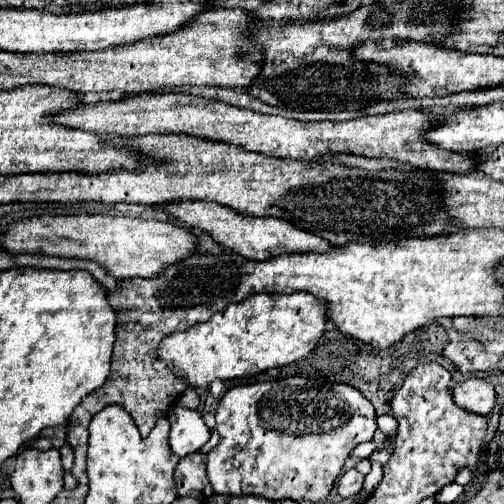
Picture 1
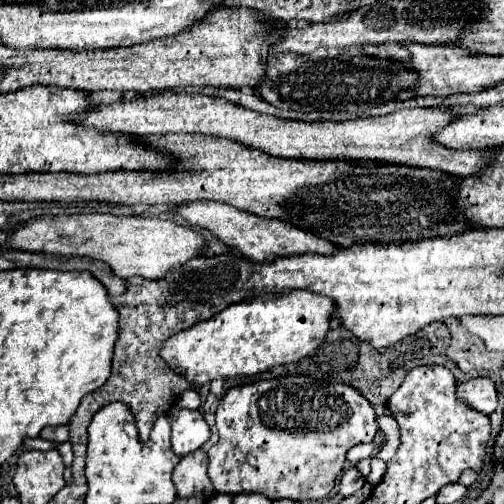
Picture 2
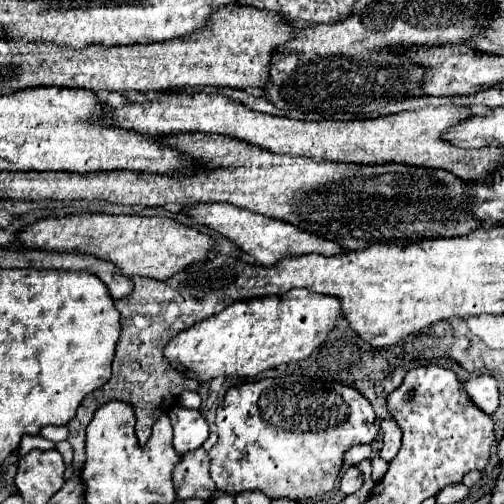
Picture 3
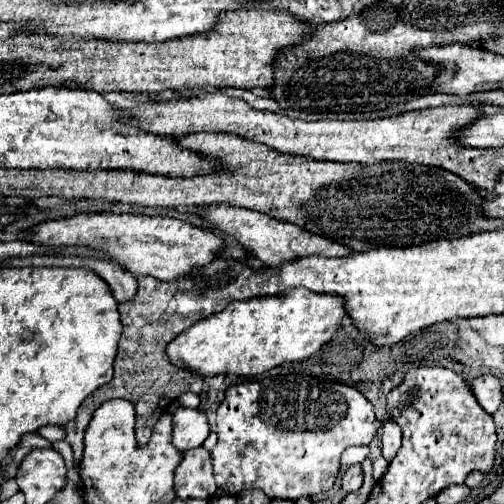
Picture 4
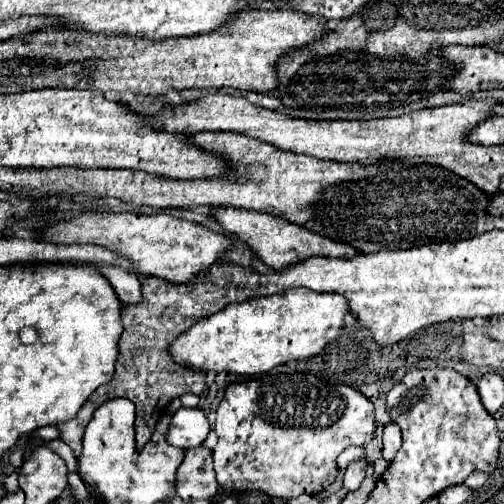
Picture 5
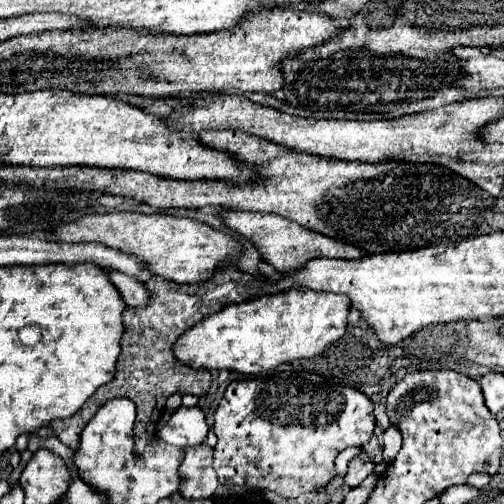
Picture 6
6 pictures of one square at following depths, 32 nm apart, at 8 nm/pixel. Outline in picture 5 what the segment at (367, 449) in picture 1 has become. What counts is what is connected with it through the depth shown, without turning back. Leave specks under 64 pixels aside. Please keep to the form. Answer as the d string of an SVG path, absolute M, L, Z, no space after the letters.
M350 446L350 448L346 448L346 450L338 456L338 468L340 468L340 472L344 472L350 462L362 460L364 454L366 454L366 450L364 450L362 446Z

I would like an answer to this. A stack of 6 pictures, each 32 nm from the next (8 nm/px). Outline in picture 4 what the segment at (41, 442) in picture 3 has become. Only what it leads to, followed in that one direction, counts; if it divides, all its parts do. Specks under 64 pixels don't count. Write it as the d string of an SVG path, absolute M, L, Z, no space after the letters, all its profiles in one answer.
M27 433L25 434L18 447L16 448L16 451L14 453L14 461L17 466L19 466L24 459L24 456L28 454L32 449L35 448L49 448L51 447L51 442L44 439L37 433Z

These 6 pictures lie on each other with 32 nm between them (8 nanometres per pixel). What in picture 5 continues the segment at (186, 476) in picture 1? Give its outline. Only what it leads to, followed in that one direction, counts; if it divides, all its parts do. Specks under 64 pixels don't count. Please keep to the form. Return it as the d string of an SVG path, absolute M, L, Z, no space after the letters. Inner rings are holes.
M206 446L188 448L176 472L176 494L184 501L210 500L218 492L212 468L212 452ZM198 460L198 462L196 462ZM194 466L194 470L192 470Z

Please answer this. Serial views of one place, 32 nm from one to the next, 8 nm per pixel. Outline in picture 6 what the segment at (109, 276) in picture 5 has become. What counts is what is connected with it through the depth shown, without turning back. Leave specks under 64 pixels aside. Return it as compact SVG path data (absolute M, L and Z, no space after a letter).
M106 268L106 272L110 276L110 282L116 286L122 300L128 306L138 308L138 306L144 306L148 302L148 292L146 292L146 288L144 288L144 284L140 280L136 280L134 276L128 276L124 272L116 272L112 268Z

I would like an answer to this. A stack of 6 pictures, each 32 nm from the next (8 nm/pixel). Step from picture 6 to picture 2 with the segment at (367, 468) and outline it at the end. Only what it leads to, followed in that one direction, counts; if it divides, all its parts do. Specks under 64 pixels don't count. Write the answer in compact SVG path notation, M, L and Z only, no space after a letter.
M352 466L352 468L348 468L346 472L344 472L344 476L340 478L340 494L342 496L352 496L352 494L356 494L360 488L364 486L364 478L362 478L362 474Z

